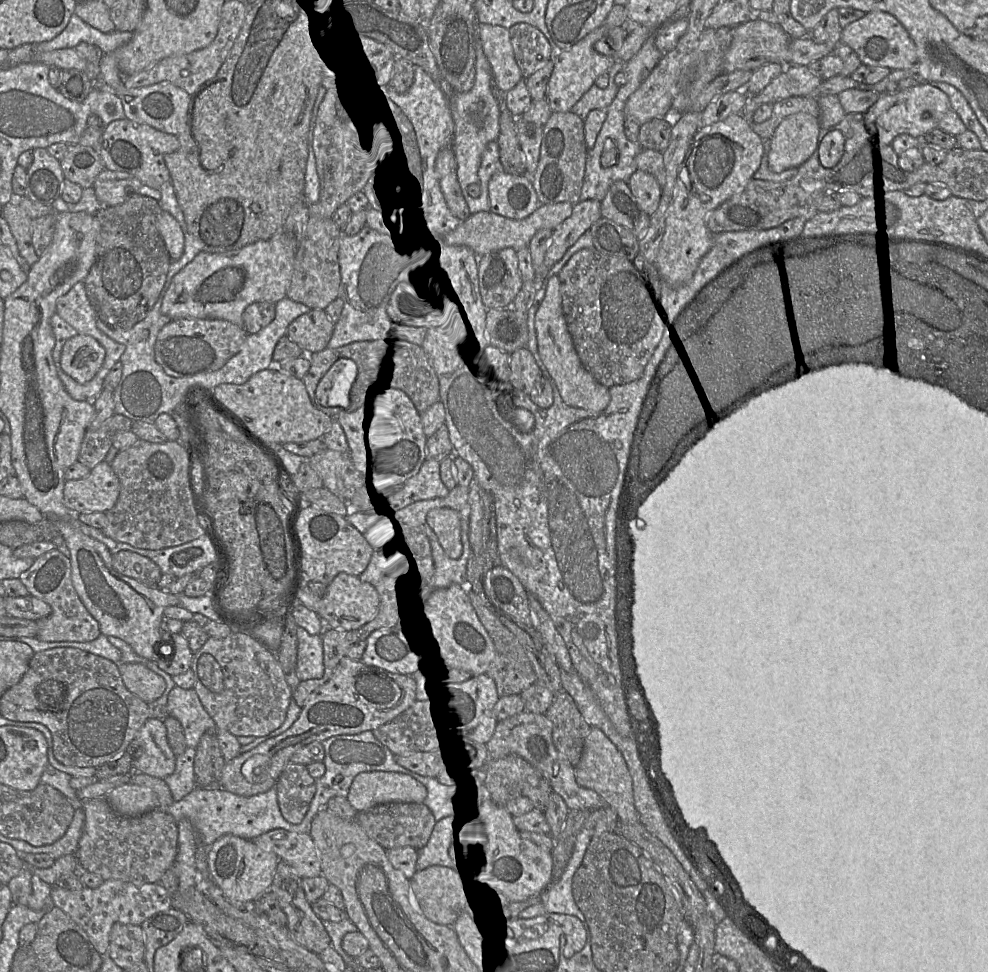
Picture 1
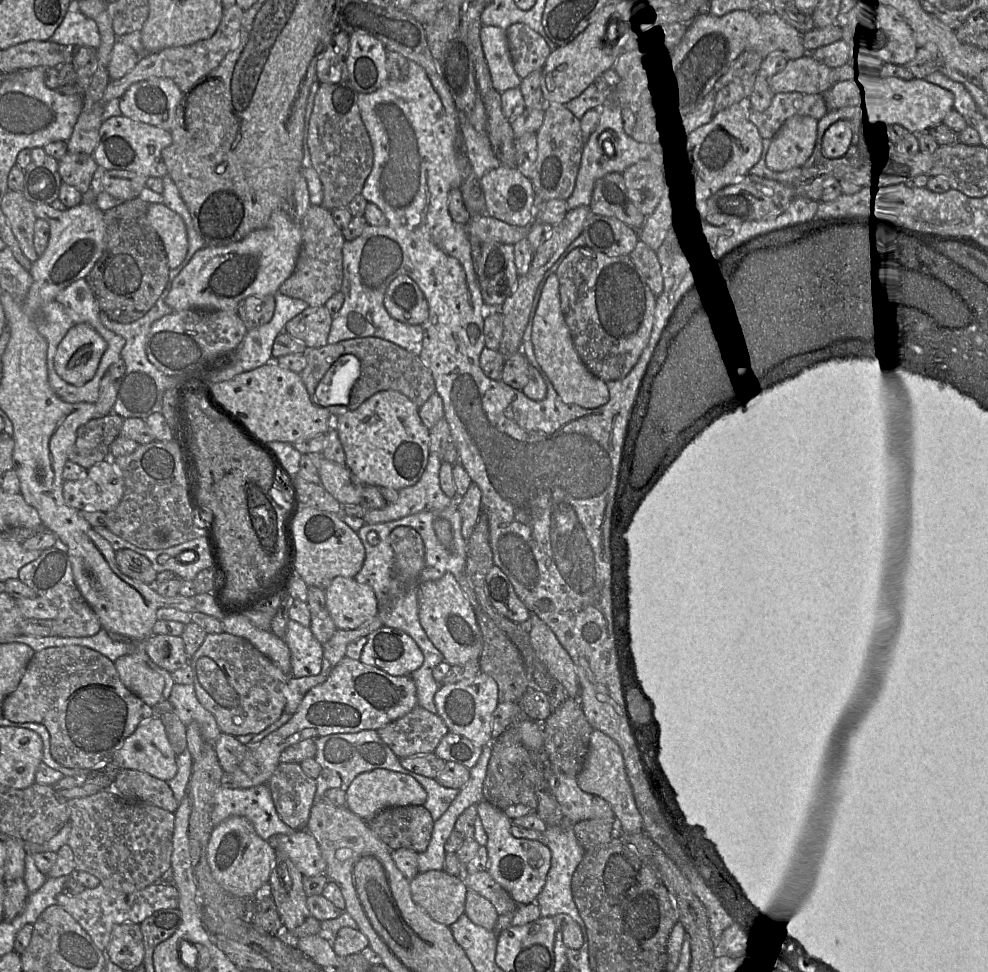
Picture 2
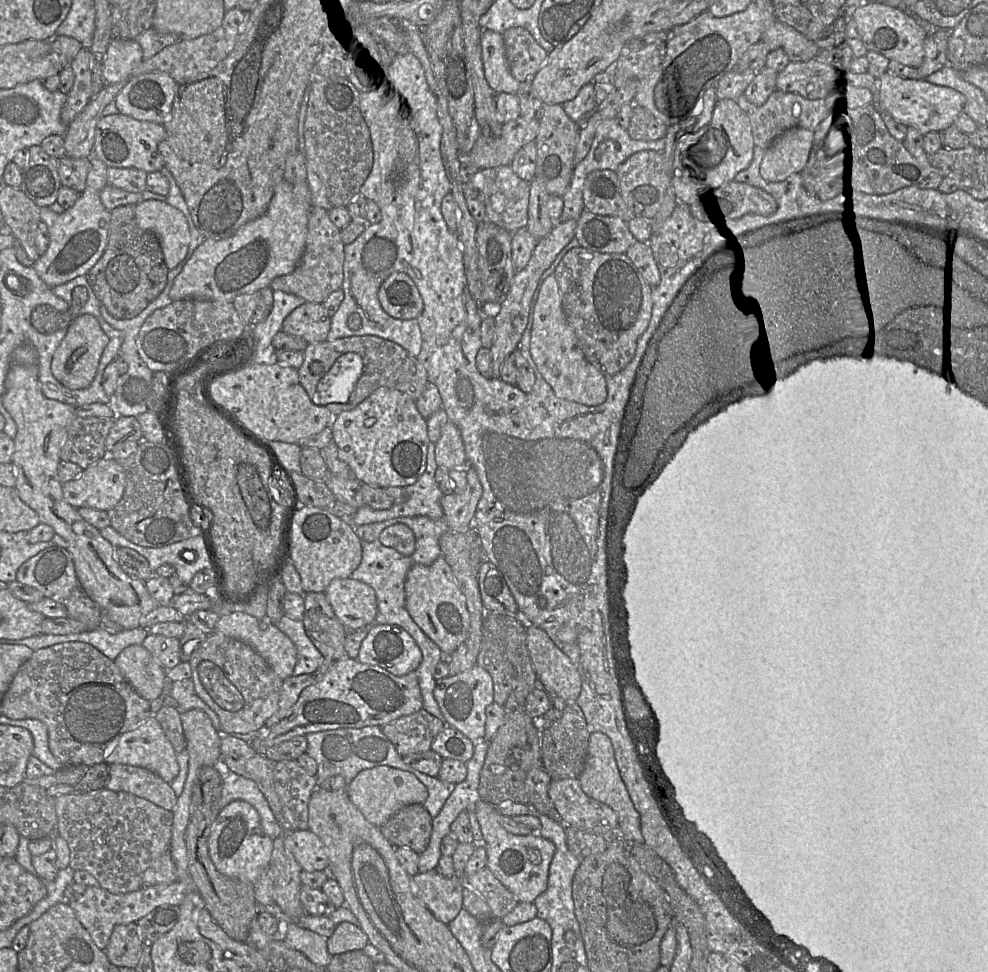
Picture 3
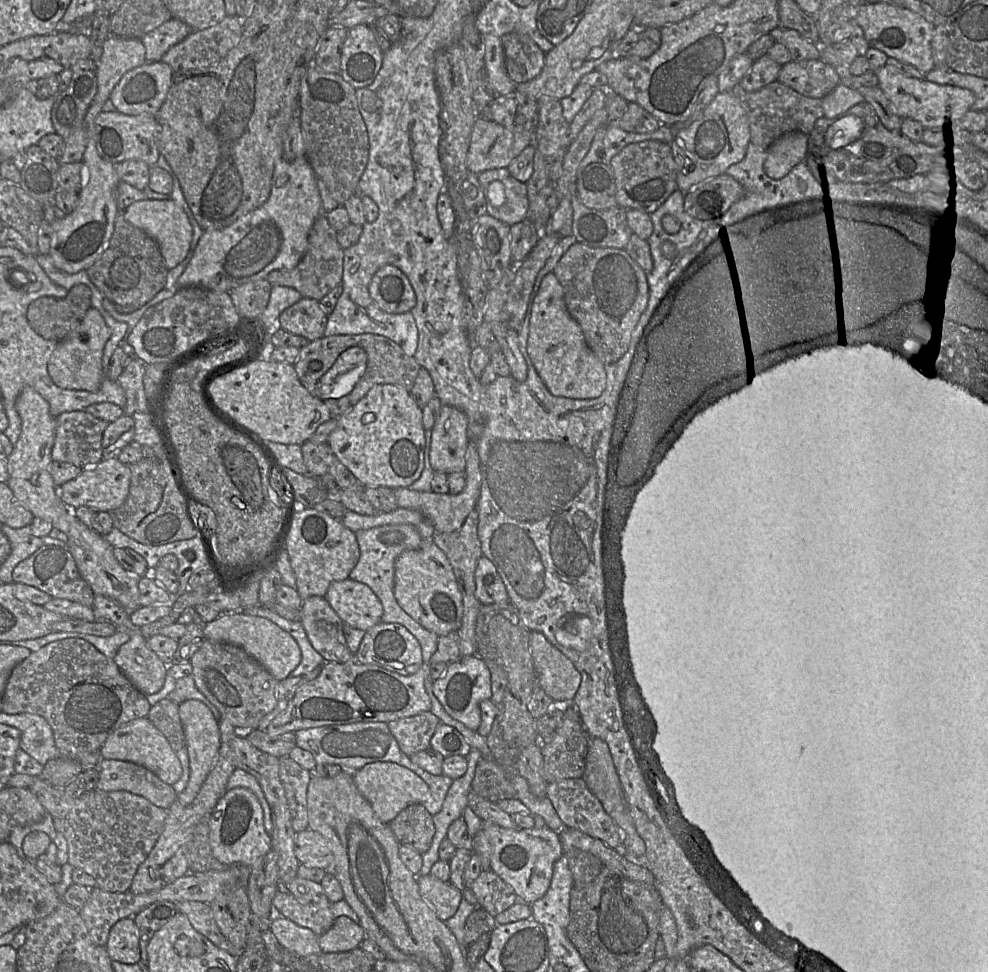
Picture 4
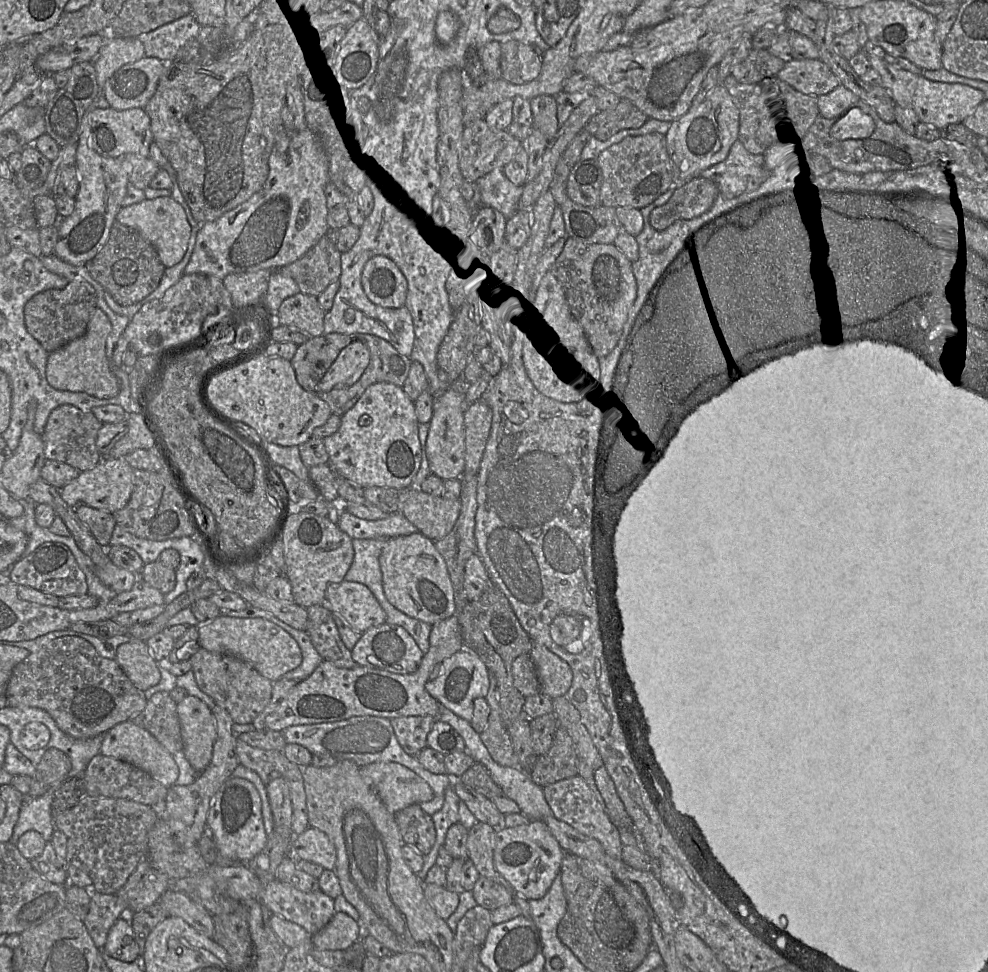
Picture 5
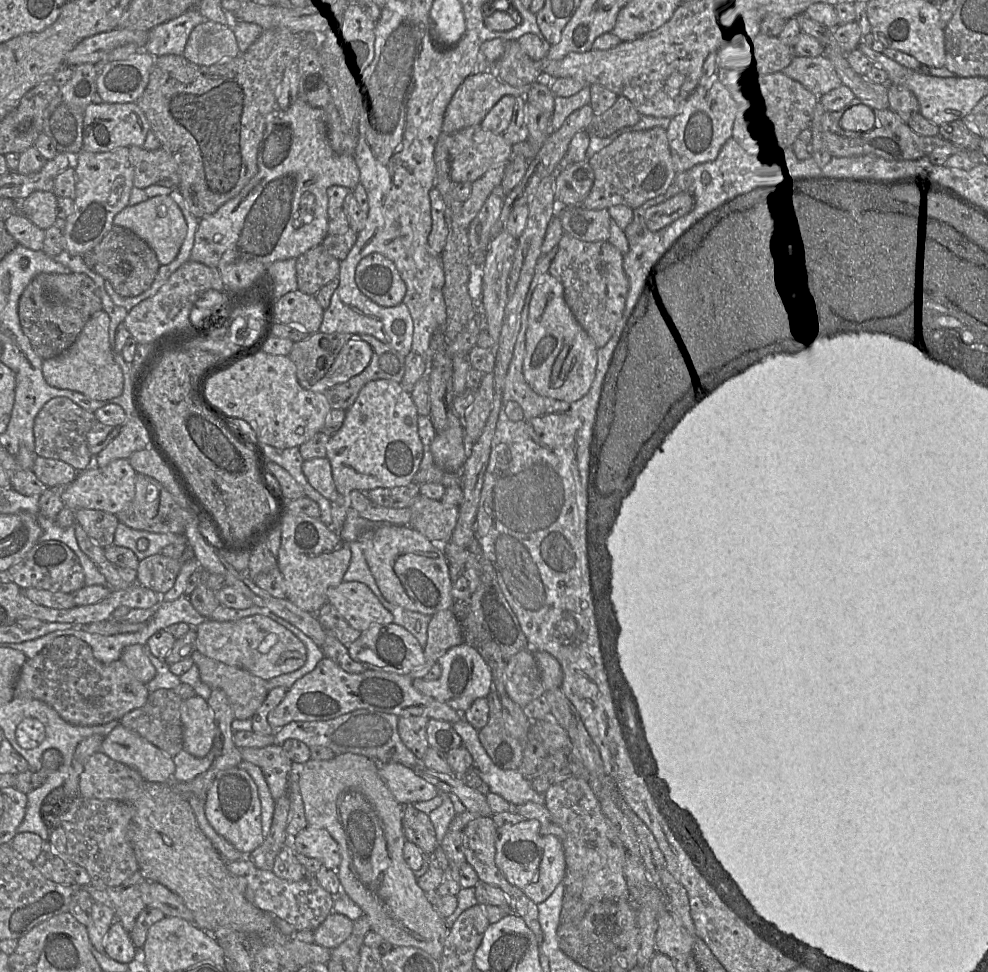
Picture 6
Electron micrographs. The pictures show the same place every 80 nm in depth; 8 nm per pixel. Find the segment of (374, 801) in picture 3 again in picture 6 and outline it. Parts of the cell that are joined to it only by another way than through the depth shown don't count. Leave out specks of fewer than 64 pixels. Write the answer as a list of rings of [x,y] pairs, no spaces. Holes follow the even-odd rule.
[[[400,763],[379,764],[378,771],[394,798],[402,805],[429,801],[439,794],[434,785]]]

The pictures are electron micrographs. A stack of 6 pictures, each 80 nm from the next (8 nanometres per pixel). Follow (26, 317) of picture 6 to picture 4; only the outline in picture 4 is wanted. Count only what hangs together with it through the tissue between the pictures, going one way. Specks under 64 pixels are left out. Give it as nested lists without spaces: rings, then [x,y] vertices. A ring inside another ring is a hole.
[[[76,284],[64,298],[36,299],[28,307],[27,319],[38,335],[61,342],[80,325],[89,308],[91,290],[85,284]]]

